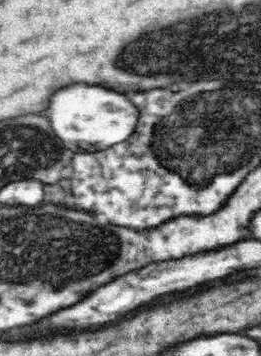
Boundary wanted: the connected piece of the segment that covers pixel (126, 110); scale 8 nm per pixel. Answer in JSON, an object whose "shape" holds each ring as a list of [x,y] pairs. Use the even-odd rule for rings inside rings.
{"shape":[[[75,84],[59,90],[51,102],[51,126],[57,138],[73,152],[99,152],[126,142],[138,132],[140,110],[126,93],[103,86]]]}

